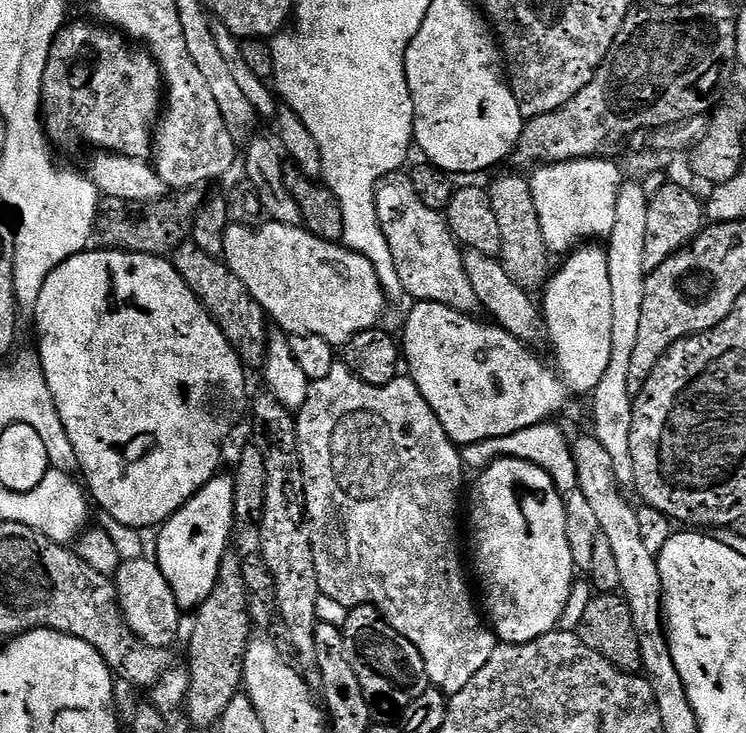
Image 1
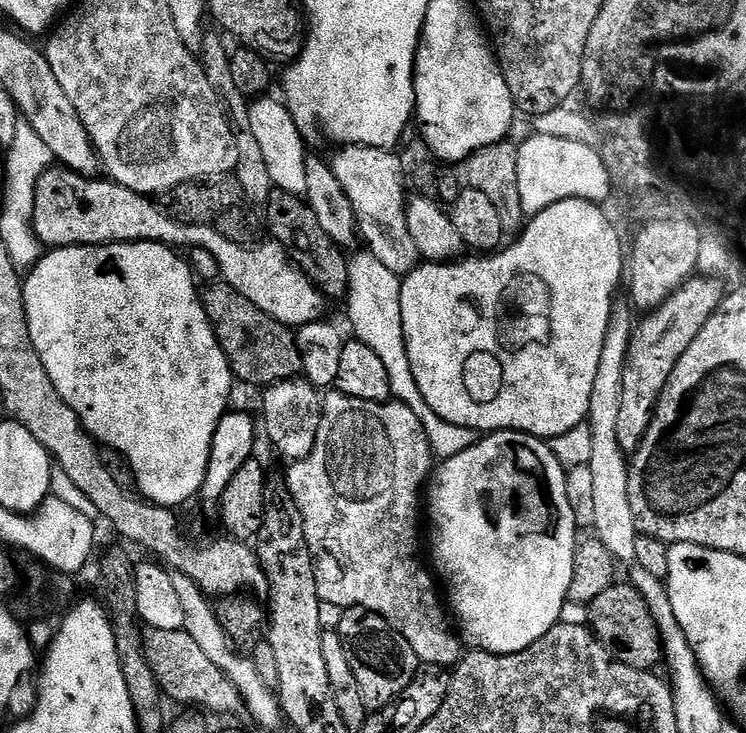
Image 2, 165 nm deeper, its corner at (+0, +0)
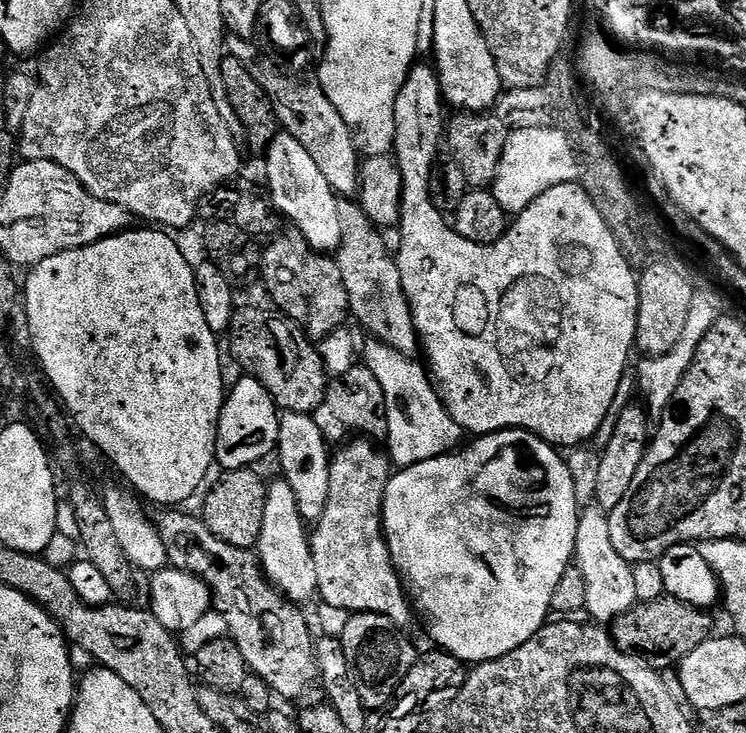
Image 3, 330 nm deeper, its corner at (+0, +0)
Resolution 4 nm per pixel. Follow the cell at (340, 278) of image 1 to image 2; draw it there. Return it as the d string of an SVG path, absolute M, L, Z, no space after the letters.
M53 166L36 184L32 229L41 245L49 249L153 240L155 244L167 244L173 250L210 250L220 267L223 283L234 286L242 298L250 298L250 302L270 318L295 330L325 315L324 293L315 288L309 276L292 263L284 245L275 242L260 242L255 246L235 244L230 242L230 238L222 238L212 224L189 224L164 212L160 212L159 206L149 197L139 196L113 180L80 176L63 166Z

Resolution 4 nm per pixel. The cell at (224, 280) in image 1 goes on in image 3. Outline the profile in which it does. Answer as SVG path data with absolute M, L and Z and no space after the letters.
M237 307L226 333L227 351L229 348L233 358L244 367L243 371L266 389L277 409L315 413L330 383L328 371L324 368L317 345L304 338L299 348L292 337L289 321L276 316L271 316L264 308Z

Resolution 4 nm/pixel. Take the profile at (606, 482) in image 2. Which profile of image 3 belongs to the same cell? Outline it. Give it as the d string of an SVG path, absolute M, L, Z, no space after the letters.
M588 506L579 513L576 521L575 567L586 578L586 612L593 621L615 621L622 613L636 607L638 599L635 592L633 565L623 560L610 540L608 513L599 506Z

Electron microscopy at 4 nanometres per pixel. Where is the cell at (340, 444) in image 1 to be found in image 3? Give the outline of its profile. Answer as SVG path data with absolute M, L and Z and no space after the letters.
M352 438L335 449L330 460L330 498L322 518L315 521L310 532L314 570L318 570L318 596L332 608L345 608L345 613L373 612L390 618L398 627L407 629L414 617L414 609L405 593L400 573L397 572L388 549L388 539L382 527L384 491L394 468L389 457L380 453L368 438Z

